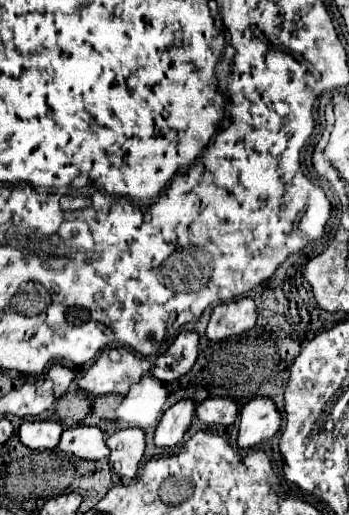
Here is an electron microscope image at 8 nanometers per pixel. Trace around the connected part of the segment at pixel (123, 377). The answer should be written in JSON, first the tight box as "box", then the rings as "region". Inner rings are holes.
{"box":[77,349,153,395],"region":[[[123,349],[121,359],[113,361],[107,351],[99,355],[99,359],[89,367],[89,371],[77,381],[79,389],[103,395],[103,393],[119,393],[127,395],[129,387],[137,383],[145,371],[153,367],[153,359],[145,359],[139,355],[133,355],[131,351]]]}

